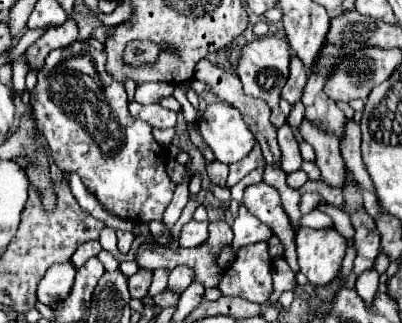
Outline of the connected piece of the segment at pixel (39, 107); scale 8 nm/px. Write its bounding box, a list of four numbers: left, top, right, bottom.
[30,39,174,223]

